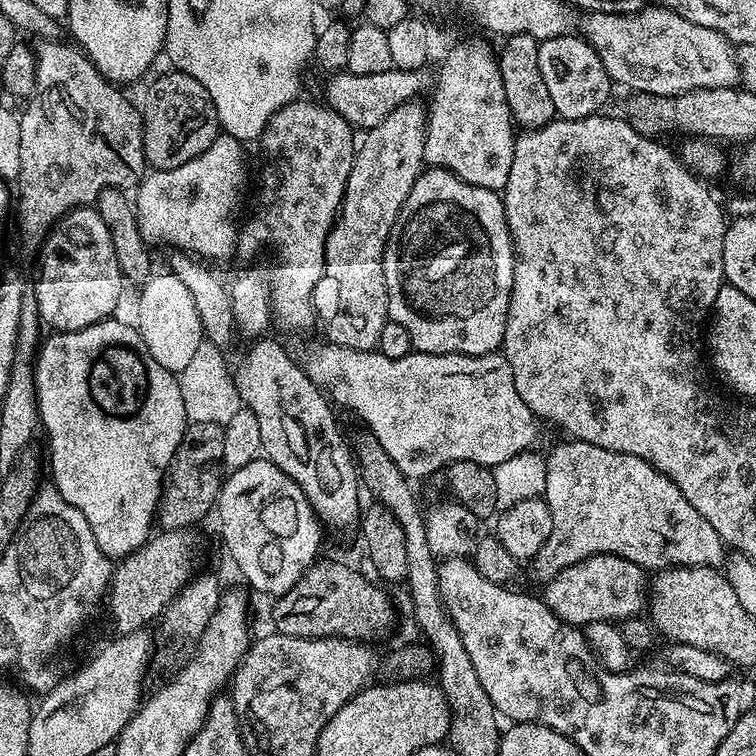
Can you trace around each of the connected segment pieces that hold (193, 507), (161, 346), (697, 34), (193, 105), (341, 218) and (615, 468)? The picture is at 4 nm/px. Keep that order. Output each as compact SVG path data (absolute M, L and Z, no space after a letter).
M214 422L189 423L182 442L174 454L160 492L160 507L156 509L159 527L166 532L191 529L207 512L211 513L220 497L222 483L222 445L224 425Z
M171 272L155 273L141 285L134 322L143 339L149 359L166 370L179 373L191 361L204 338L201 319L195 309L194 298L178 277Z
M645 6L634 13L588 12L584 18L582 35L602 58L602 66L606 66L613 85L621 84L633 93L662 96L678 96L710 87L737 87L740 75L734 46L718 30L686 22L677 12L659 6Z
M167 70L148 88L142 103L144 158L149 169L173 170L206 151L222 132L206 86L190 74Z
M419 99L411 100L408 104L404 104L398 110L390 110L390 114L386 114L386 118L382 118L382 122L378 126L367 129L363 133L362 139L359 141L356 149L356 157L352 163L350 170L350 178L346 182L346 190L344 191L344 200L340 203L340 210L336 218L336 223L332 225L332 231L328 234L326 242L326 250L324 251L324 273L318 278L318 286L314 286L314 294L312 295L312 308L316 311L316 319L318 328L324 331L323 339L329 344L337 344L343 348L350 350L366 350L373 351L379 345L380 335L382 334L382 326L387 324L388 319L388 295L386 294L386 274L384 273L384 251L388 245L390 238L390 230L394 230L394 222L398 218L398 214L402 210L402 206L406 202L406 198L410 194L410 190L414 186L414 182L420 177L421 172L425 171L424 163L424 147L426 146L426 126L428 125L428 110Z
M571 438L565 441L546 456L546 486L542 498L552 515L552 529L542 550L538 550L536 557L530 561L534 579L547 582L566 570L566 566L574 566L574 562L600 554L621 556L645 570L694 566L716 568L725 563L726 545L718 530L714 530L714 526L710 526L710 522L706 522L706 518L702 518L702 514L686 502L682 490L650 466L650 462L634 454L602 450L602 446L594 446L590 442Z

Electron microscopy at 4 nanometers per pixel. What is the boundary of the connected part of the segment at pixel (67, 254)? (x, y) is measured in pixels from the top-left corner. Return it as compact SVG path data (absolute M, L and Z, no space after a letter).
M95 207L71 208L48 233L39 260L40 277L34 281L34 287L41 321L47 327L49 324L49 329L57 332L86 330L86 326L94 326L115 313L112 311L120 304L120 295L126 289L126 281L118 266L118 254L114 254L114 242L110 242L110 230L106 230L106 222L102 222Z

